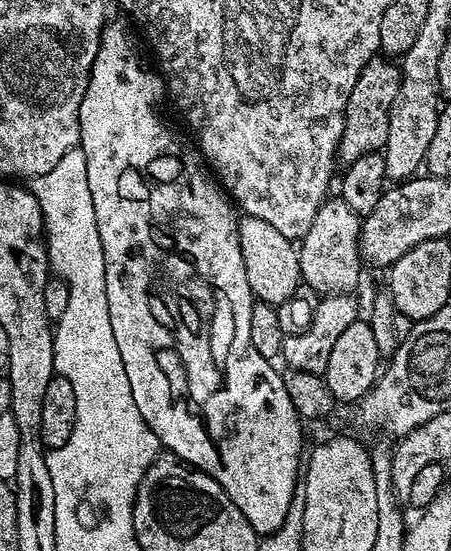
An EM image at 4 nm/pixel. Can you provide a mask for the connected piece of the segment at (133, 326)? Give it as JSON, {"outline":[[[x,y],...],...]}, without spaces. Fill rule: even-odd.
{"outline":[[[107,20],[102,29],[102,42],[98,44],[96,59],[90,68],[88,87],[80,103],[80,147],[88,163],[88,191],[92,191],[92,207],[96,207],[96,227],[100,231],[100,243],[104,243],[106,294],[112,335],[116,335],[116,347],[120,347],[120,359],[132,387],[132,399],[136,399],[140,415],[144,415],[148,427],[158,436],[159,442],[181,461],[216,479],[216,483],[224,487],[228,499],[232,499],[232,503],[240,507],[240,515],[248,519],[248,523],[258,534],[265,535],[276,531],[276,527],[284,523],[284,515],[288,515],[294,491],[299,488],[300,462],[304,457],[303,422],[288,397],[282,382],[282,373],[274,370],[275,366],[266,361],[264,355],[256,351],[256,347],[252,347],[252,334],[248,330],[256,298],[248,287],[248,275],[244,275],[244,255],[240,255],[238,238],[239,214],[213,172],[204,164],[201,152],[193,144],[185,145],[154,110],[154,104],[162,97],[163,78],[157,72],[154,74],[152,70],[146,69],[145,63],[141,61],[142,49],[138,46],[133,31],[124,22],[114,20]]]}

